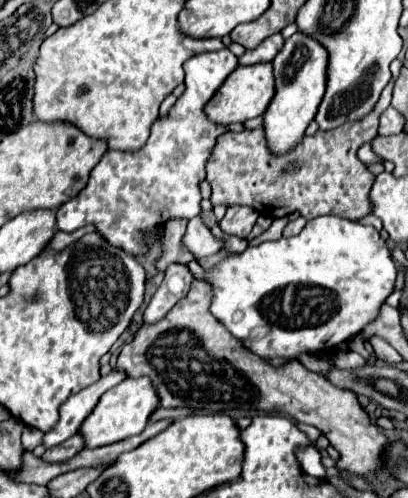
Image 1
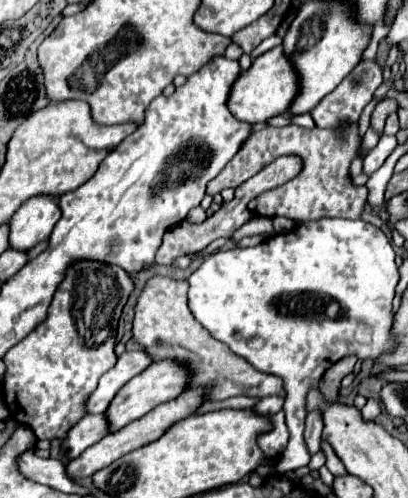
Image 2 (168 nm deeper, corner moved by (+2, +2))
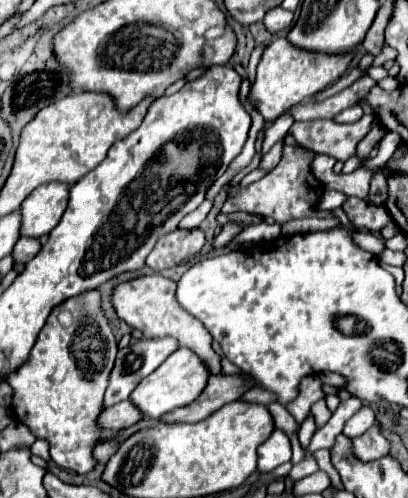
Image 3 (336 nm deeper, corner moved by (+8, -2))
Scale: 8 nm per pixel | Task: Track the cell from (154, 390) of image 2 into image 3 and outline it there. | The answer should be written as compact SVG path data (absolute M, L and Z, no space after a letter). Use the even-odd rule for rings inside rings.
M180 347L154 373L142 379L142 383L132 391L130 401L140 409L144 417L156 419L176 407L192 403L192 399L200 395L200 389L206 387L208 377L208 369L204 369L204 363L200 363L198 355L194 351L188 351L186 347Z

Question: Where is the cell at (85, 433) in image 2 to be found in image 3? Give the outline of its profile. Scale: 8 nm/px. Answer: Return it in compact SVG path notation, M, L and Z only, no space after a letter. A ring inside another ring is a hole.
M116 403L116 407L108 407L104 409L98 419L96 419L96 427L100 427L102 431L120 431L124 427L130 427L132 423L138 423L142 419L142 413L130 403Z

